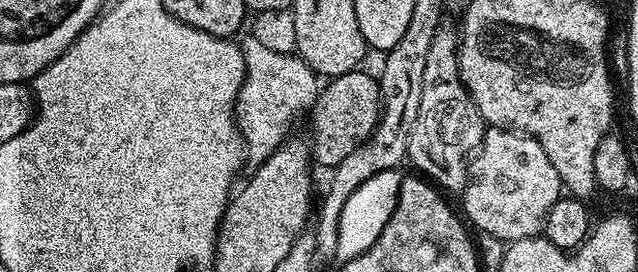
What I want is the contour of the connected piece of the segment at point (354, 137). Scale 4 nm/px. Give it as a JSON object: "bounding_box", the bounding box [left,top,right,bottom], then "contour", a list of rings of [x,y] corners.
{"bounding_box":[309,68,382,167],"contour":[[[361,68],[353,69],[351,73],[345,73],[339,77],[327,80],[321,86],[318,98],[314,101],[309,110],[310,117],[310,137],[309,144],[312,146],[312,157],[315,162],[318,161],[327,167],[339,165],[347,155],[352,155],[360,143],[364,143],[372,135],[372,131],[378,122],[378,116],[382,113],[382,96],[378,86],[378,78],[373,72],[362,73]]]}

